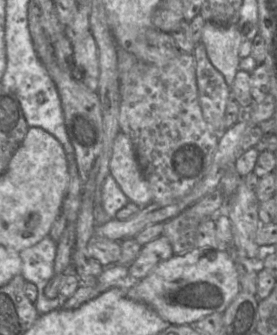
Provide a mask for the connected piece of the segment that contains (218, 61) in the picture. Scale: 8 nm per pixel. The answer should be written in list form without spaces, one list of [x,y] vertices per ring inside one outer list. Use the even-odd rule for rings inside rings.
[[[206,21],[201,42],[212,65],[223,75],[231,88],[239,70],[239,48],[245,40],[241,30],[235,25],[221,25]]]

